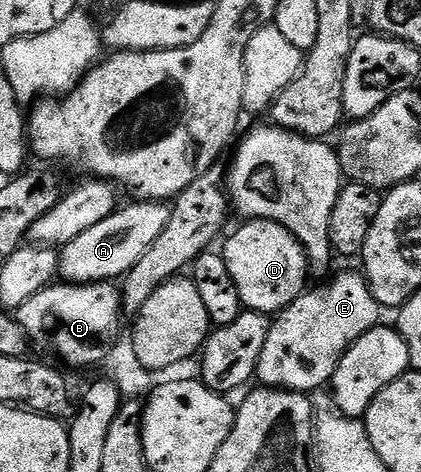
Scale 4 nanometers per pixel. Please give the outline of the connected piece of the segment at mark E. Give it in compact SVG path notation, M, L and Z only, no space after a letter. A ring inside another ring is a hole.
M361 272L338 273L327 285L319 289L307 288L302 296L273 318L268 339L264 339L264 351L260 351L257 380L272 389L293 389L296 393L309 394L323 388L322 384L333 378L340 359L349 351L350 345L379 324L378 300L372 295L370 285Z

